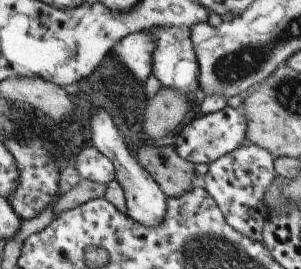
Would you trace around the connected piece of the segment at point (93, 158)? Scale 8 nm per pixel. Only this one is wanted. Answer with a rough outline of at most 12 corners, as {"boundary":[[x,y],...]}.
{"boundary":[[83,148],[72,163],[81,179],[106,185],[116,178],[112,160]]}

